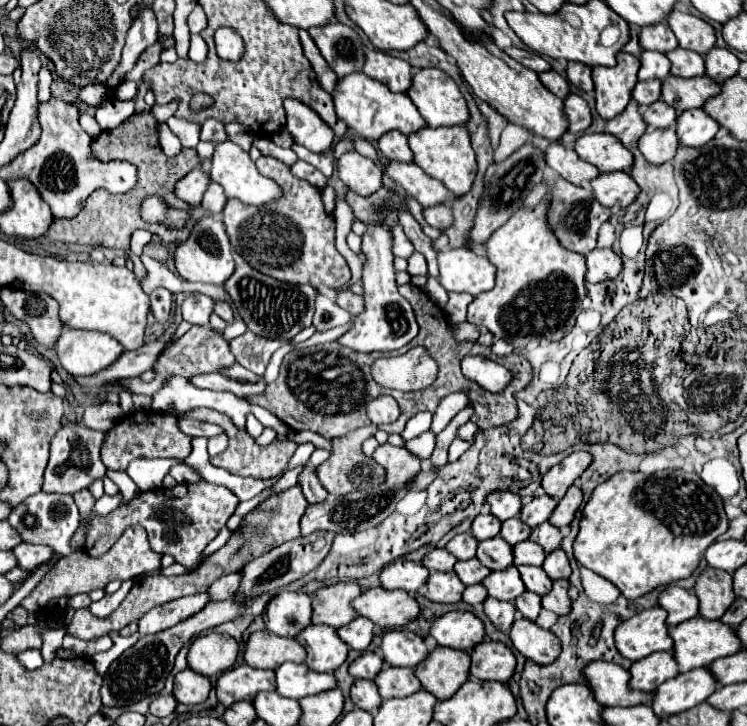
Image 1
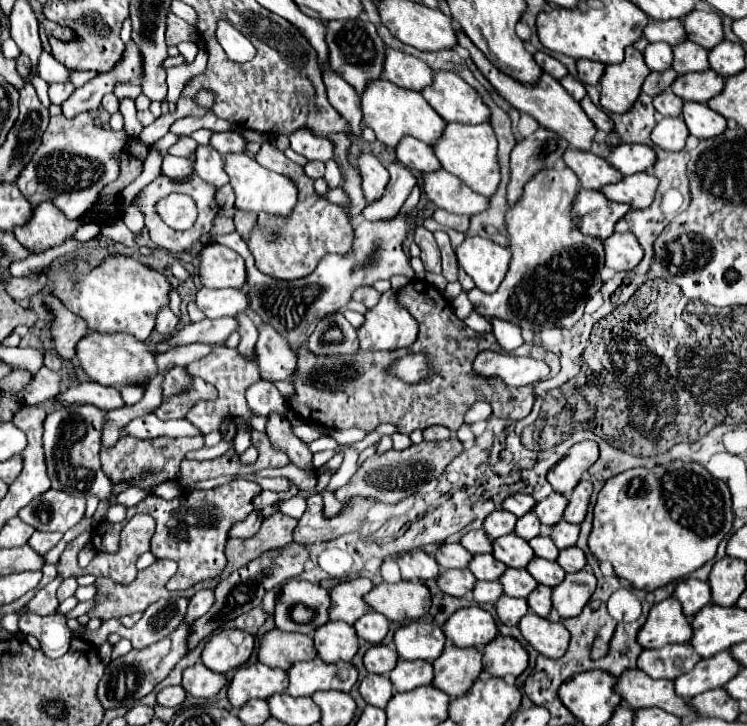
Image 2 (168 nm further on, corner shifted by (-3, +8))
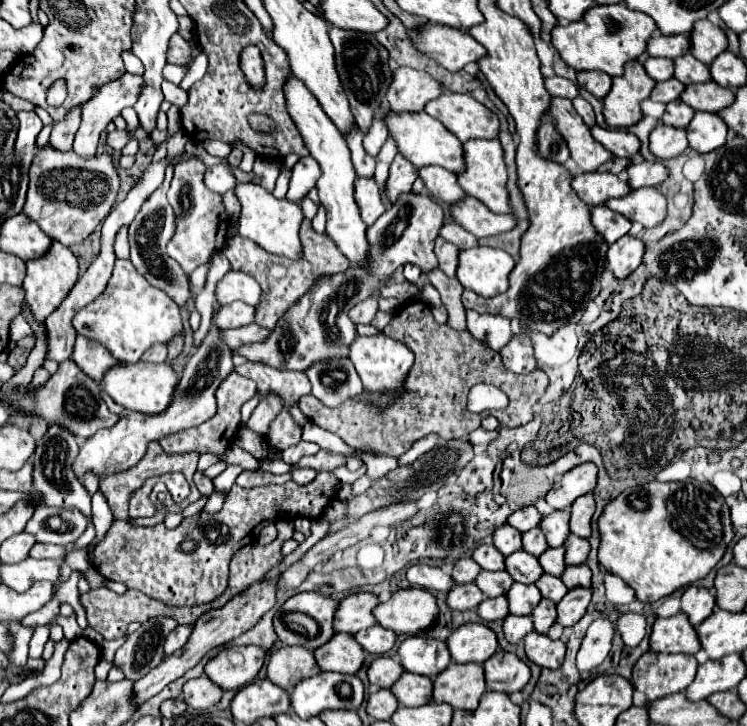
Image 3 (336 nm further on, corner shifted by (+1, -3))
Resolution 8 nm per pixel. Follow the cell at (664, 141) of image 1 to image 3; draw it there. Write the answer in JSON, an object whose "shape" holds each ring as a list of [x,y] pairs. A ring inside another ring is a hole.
{"shape":[[[659,123],[651,137],[649,137],[651,145],[651,153],[659,159],[669,159],[669,157],[675,157],[675,155],[681,155],[685,153],[685,149],[689,147],[687,145],[687,135],[685,135],[685,129],[677,129],[677,127],[669,127],[669,125],[663,125]]]}

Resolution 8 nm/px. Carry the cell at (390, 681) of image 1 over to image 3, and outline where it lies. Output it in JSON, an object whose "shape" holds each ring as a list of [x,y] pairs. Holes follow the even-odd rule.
{"shape":[[[403,673],[399,681],[391,689],[403,707],[421,707],[431,701],[433,695],[433,681],[423,679],[423,675]]]}

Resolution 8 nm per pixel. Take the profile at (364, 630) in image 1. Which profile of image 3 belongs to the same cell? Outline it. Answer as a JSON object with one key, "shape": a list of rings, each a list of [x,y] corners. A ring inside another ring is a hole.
{"shape":[[[375,625],[375,627],[369,627],[369,629],[363,629],[355,635],[355,639],[359,641],[359,645],[371,653],[371,655],[383,655],[387,653],[393,645],[395,645],[395,633],[391,629],[385,629],[381,625]]]}

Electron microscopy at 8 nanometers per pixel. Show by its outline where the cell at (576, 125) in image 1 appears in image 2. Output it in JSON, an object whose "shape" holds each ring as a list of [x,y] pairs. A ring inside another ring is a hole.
{"shape":[[[585,96],[579,104],[581,104],[581,108],[585,110],[585,114],[591,118],[591,122],[593,122],[599,130],[611,132],[611,118],[609,118],[601,108],[597,108],[597,106],[591,102],[589,96]]]}

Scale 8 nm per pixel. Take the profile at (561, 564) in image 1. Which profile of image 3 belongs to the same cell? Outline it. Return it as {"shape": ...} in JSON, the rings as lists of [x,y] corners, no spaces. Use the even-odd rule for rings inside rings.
{"shape":[[[569,565],[567,571],[561,575],[561,581],[569,587],[569,589],[575,589],[575,587],[591,587],[591,569],[587,565]]]}

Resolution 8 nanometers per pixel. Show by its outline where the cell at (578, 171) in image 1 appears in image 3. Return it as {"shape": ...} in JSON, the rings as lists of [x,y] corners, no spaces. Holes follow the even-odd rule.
{"shape":[[[593,171],[573,177],[573,189],[575,193],[589,205],[603,205],[611,197],[627,197],[631,193],[631,187],[621,177],[605,171]]]}

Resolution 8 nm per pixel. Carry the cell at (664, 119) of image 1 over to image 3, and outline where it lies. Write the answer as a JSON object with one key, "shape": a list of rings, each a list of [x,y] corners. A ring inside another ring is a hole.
{"shape":[[[677,99],[677,101],[671,101],[667,105],[667,111],[665,111],[661,121],[665,125],[671,125],[671,127],[687,127],[689,121],[693,119],[693,115],[695,115],[695,109],[691,109],[681,99]]]}

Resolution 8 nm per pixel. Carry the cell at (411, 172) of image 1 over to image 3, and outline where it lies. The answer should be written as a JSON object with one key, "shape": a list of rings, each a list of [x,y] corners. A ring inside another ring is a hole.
{"shape":[[[467,197],[461,203],[453,205],[451,213],[453,213],[455,221],[459,225],[463,225],[469,233],[473,233],[477,239],[507,233],[517,225],[515,215],[493,213],[473,197]]]}

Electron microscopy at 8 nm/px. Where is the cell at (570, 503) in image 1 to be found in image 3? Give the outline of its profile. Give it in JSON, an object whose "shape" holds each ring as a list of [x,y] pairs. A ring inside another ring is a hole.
{"shape":[[[591,493],[575,499],[575,503],[571,505],[571,531],[579,537],[589,539],[593,513],[595,513],[595,499]]]}

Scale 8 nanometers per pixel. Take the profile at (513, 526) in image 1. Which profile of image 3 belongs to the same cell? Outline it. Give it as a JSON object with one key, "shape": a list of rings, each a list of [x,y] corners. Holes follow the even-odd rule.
{"shape":[[[539,527],[523,533],[523,549],[529,551],[531,555],[539,557],[547,547],[549,547],[547,539],[545,539],[545,535],[543,535],[543,531]]]}

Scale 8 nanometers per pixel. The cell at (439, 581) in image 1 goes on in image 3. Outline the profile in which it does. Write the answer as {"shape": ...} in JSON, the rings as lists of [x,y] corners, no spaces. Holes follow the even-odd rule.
{"shape":[[[467,583],[453,587],[453,591],[447,595],[447,605],[455,611],[467,611],[475,609],[483,599],[485,595],[481,593],[481,589],[475,583]]]}

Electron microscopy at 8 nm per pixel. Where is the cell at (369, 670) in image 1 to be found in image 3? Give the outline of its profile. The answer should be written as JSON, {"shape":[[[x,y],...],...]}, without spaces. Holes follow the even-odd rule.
{"shape":[[[383,655],[383,657],[377,657],[377,659],[371,663],[369,671],[367,671],[371,685],[383,687],[383,689],[391,689],[393,683],[401,677],[401,673],[403,673],[401,663],[397,663],[397,661],[391,659],[391,657],[385,657],[385,655]]]}

